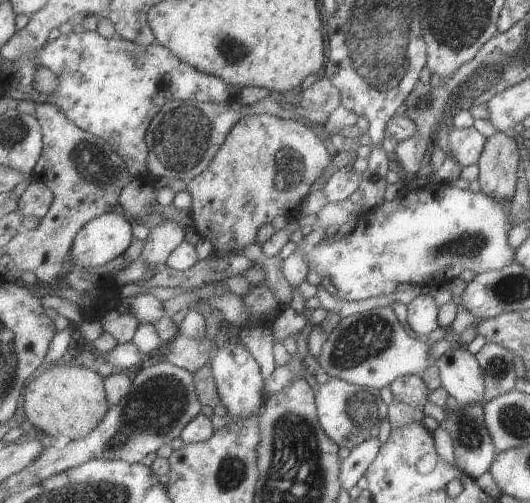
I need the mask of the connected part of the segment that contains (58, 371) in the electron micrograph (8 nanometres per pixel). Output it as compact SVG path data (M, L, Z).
M70 358L52 364L51 369L35 377L24 395L25 416L36 429L55 438L62 435L70 440L87 437L105 420L110 408L105 378Z

